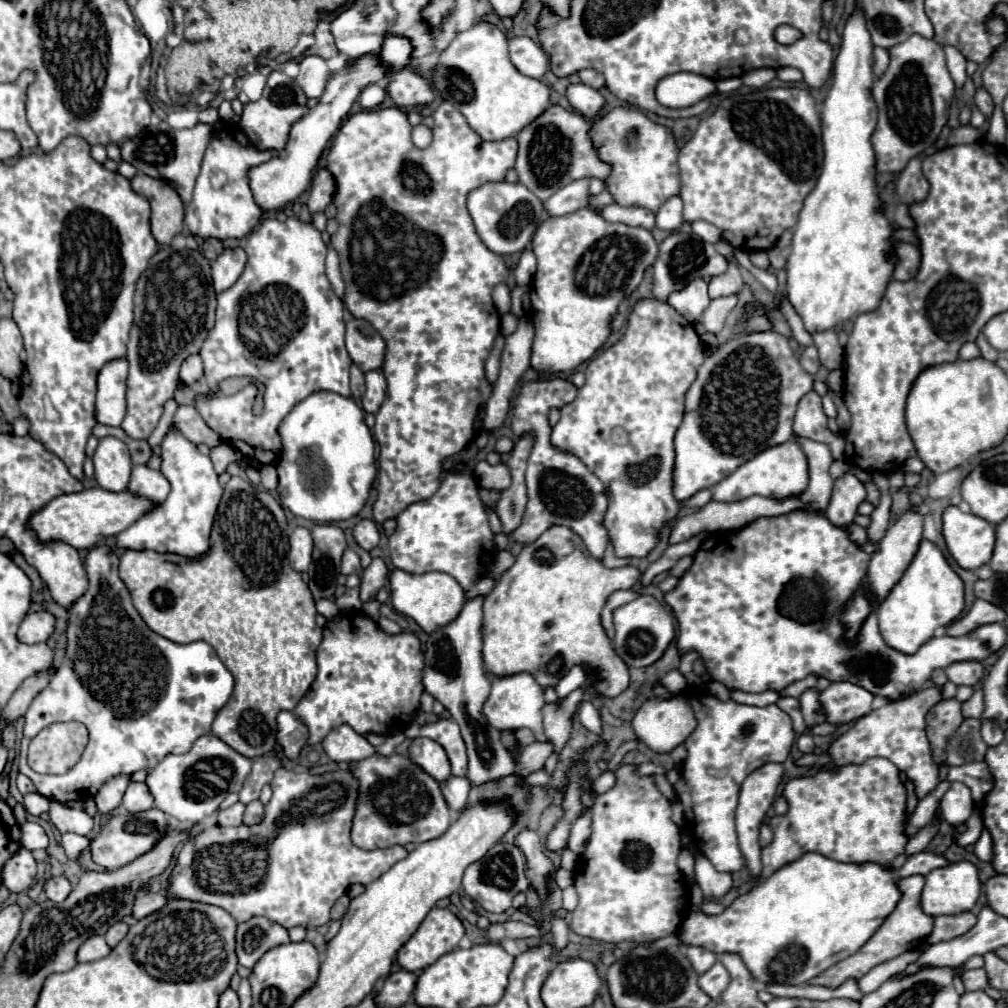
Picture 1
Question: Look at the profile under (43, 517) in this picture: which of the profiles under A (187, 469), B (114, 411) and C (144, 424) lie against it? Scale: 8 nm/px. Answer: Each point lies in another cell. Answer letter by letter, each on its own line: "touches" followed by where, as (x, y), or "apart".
A: touches (135, 520)
B: apart
C: apart

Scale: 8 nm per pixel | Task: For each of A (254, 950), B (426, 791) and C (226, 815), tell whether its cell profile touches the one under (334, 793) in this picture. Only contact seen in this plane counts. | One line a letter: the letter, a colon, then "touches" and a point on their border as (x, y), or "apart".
A: touches (267, 919)
B: touches (353, 818)
C: touches (227, 826)

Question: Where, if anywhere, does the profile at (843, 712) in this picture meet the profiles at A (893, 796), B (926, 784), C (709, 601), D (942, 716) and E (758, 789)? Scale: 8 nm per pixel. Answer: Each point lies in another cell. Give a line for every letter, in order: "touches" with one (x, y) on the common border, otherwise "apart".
A: apart
B: touches (864, 715)
C: touches (857, 685)
D: apart
E: apart

